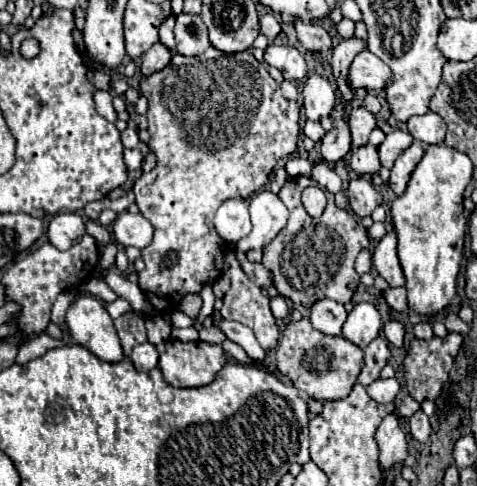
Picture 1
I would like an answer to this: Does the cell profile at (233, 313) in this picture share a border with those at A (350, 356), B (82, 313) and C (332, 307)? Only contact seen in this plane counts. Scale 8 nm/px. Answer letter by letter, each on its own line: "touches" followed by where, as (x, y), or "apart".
A: touches (280, 337)
B: apart
C: apart

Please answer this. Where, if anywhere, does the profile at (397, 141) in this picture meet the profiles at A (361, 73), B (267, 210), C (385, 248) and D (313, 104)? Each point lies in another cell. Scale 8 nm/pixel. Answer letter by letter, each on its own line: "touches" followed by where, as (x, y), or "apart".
A: apart
B: apart
C: apart
D: apart

